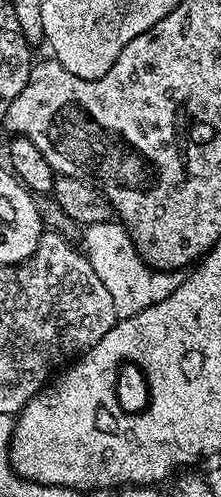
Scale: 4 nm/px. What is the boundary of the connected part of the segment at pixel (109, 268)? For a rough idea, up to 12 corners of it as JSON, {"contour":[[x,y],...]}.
{"contour":[[119,221],[83,231],[117,319],[158,304],[181,279],[153,270]]}

